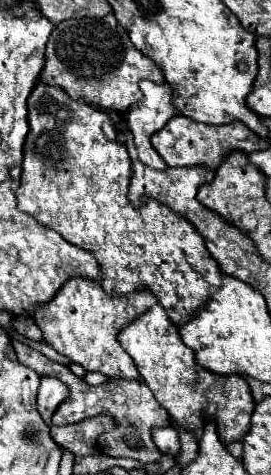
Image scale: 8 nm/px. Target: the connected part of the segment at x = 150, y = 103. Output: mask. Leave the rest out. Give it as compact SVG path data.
M142 81L140 89L144 97L128 111L128 129L134 137L138 159L150 169L166 171L168 165L150 145L150 135L174 117L176 109L172 105L172 91L168 83L156 85L152 81Z

